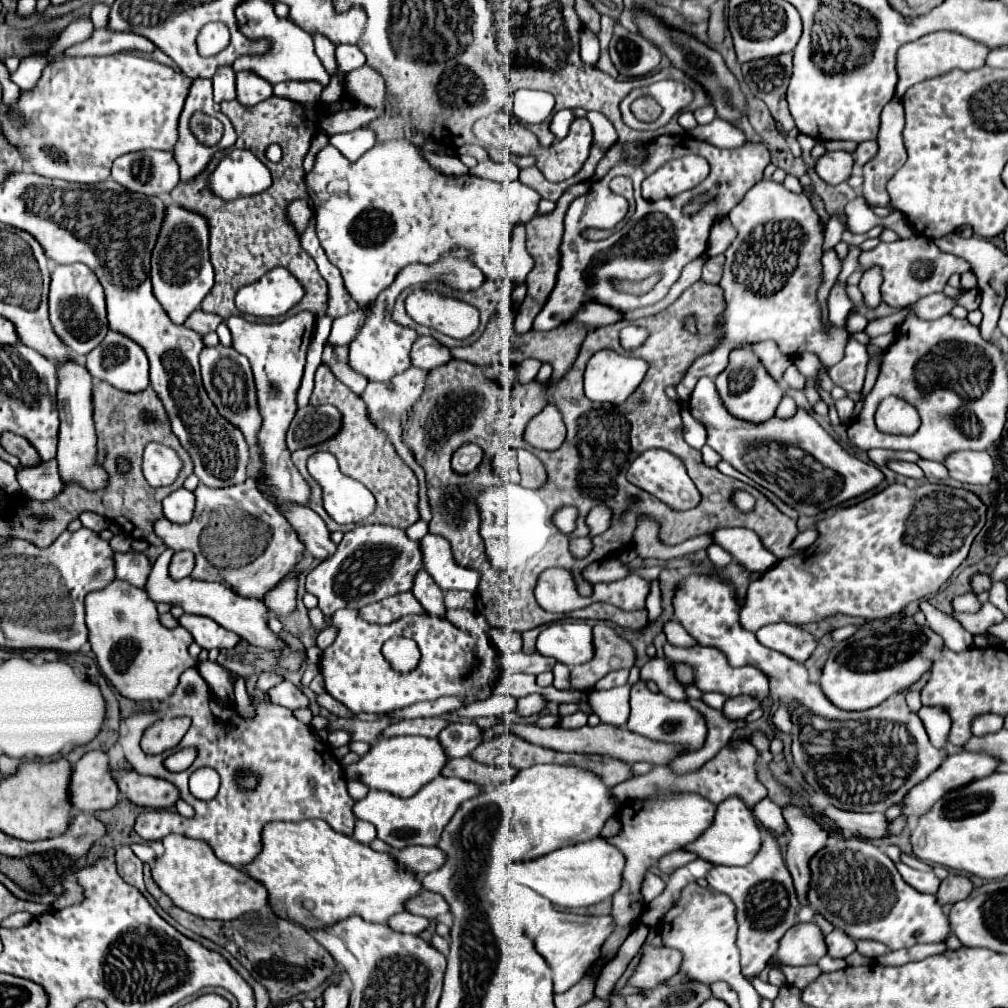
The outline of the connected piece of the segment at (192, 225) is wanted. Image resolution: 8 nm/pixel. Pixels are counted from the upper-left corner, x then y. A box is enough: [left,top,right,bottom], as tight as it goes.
[150,204,214,324]

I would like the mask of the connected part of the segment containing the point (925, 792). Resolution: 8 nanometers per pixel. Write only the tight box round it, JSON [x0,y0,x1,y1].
[902,752,1000,818]

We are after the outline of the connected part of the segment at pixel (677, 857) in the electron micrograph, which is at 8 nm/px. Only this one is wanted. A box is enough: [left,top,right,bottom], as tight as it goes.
[658,850,696,876]

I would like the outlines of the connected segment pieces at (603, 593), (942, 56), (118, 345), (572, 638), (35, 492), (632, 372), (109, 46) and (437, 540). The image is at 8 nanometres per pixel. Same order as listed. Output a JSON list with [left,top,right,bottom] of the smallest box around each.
[[590,574,650,612],[896,32,990,98],[86,332,148,392],[536,622,592,666],[18,460,64,502],[584,350,648,404],[62,28,156,57],[420,534,480,590]]

